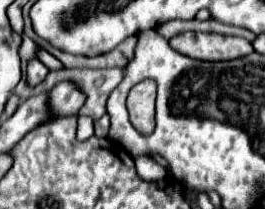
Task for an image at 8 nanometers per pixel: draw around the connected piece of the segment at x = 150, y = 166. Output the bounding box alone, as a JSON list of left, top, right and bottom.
[136,156,166,180]

